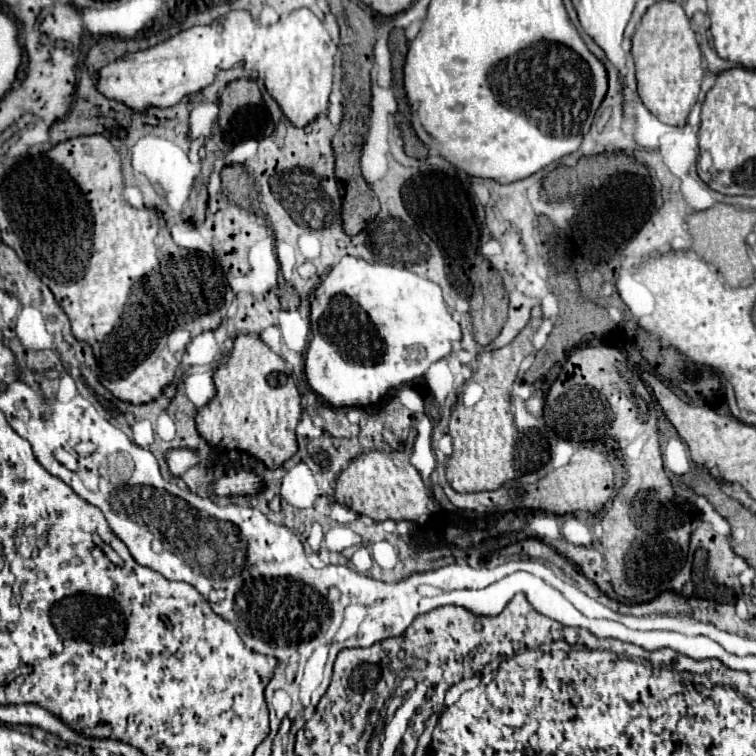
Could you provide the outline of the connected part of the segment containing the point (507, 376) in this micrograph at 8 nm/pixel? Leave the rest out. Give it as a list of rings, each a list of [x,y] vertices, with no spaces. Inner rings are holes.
[[[522,332],[508,346],[478,356],[478,368],[472,376],[484,388],[482,398],[466,408],[458,402],[450,418],[450,436],[454,440],[452,458],[446,464],[446,478],[456,492],[484,492],[498,490],[514,478],[514,446],[518,442],[518,430],[510,412],[510,388],[518,374],[520,362],[532,352],[530,334]]]

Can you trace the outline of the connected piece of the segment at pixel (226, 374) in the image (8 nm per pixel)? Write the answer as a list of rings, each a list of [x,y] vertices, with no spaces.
[[[236,336],[228,362],[214,372],[214,384],[218,388],[216,398],[196,414],[198,432],[206,442],[218,452],[244,450],[262,460],[268,468],[278,468],[296,454],[296,426],[302,412],[300,394],[288,364],[258,336]]]

